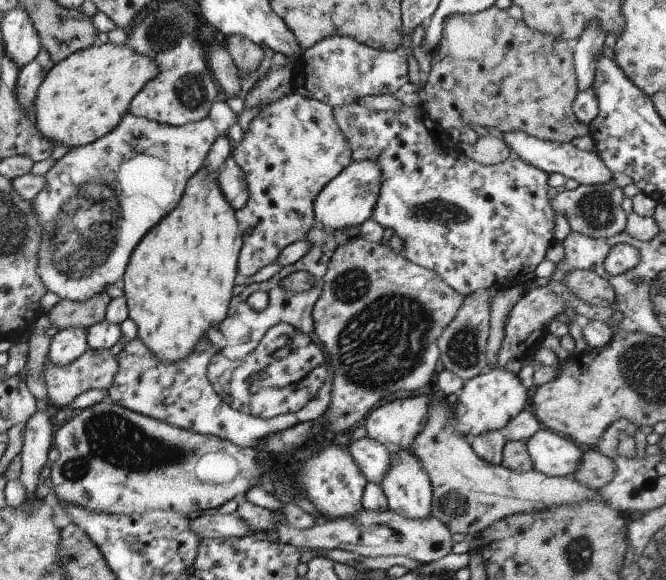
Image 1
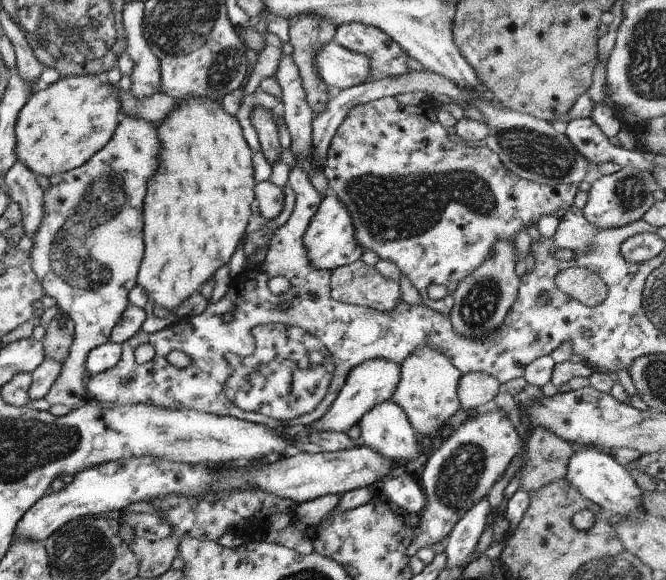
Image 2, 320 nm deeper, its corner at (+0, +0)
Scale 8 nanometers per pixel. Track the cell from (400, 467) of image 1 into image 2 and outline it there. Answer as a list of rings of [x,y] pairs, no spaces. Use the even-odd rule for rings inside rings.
[[[387,399],[380,402],[369,409],[356,422],[360,430],[359,442],[364,446],[368,446],[376,453],[382,454],[382,457],[392,460],[397,466],[404,465],[419,456],[419,447],[416,441],[417,433],[409,424],[406,414],[403,409],[400,409],[397,404]]]

